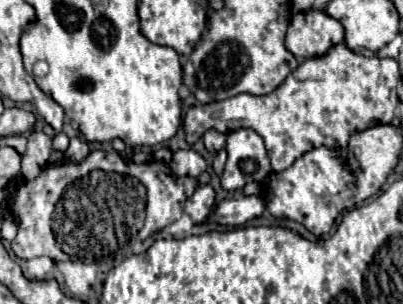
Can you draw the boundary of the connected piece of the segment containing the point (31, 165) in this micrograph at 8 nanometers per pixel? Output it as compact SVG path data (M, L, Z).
M43 130L31 132L27 152L21 160L21 176L25 180L35 178L47 166L47 158L51 156L51 146L53 146L53 140Z

